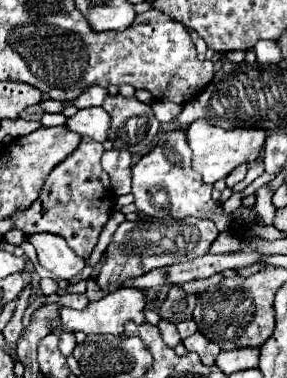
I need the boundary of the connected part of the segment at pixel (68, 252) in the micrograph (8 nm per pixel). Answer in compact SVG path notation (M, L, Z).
M31 234L27 236L27 240L35 246L37 250L37 258L39 264L43 268L47 268L49 272L53 272L53 276L71 282L75 276L81 274L81 270L85 268L85 260L79 258L63 238L55 236L55 234Z

